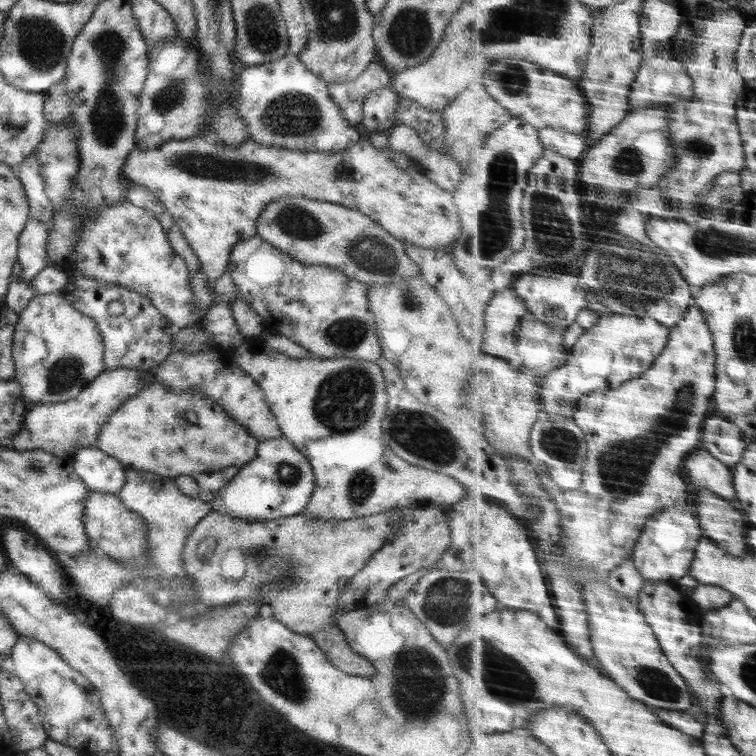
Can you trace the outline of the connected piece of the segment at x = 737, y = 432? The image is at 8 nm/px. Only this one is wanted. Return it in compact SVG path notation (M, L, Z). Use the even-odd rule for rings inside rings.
M715 412L704 424L703 446L722 462L735 466L745 459L749 444L745 431L728 417Z

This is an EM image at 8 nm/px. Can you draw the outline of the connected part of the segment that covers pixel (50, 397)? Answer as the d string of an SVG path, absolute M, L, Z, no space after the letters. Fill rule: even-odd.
M62 292L36 294L19 314L13 334L13 363L14 380L29 405L76 398L86 384L108 369L96 319L74 309Z

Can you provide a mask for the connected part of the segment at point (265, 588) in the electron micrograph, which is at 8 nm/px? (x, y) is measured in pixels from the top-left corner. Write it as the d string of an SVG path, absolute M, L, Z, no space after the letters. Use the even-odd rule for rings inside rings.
M394 509L352 518L352 520L318 520L301 513L256 522L212 510L198 521L192 533L186 537L186 543L182 549L182 568L186 570L186 574L190 574L192 584L204 605L229 605L256 595L266 597L268 599L266 613L272 615L289 630L312 638L333 666L345 674L369 677L375 674L374 666L351 650L345 635L336 626L331 626L331 620L341 602L347 581L364 568L372 554L378 552L386 542L394 538L398 528L400 528L400 515ZM228 550L240 550L242 554L248 556L248 568L242 580L228 580L220 576L220 556L224 556L224 552Z

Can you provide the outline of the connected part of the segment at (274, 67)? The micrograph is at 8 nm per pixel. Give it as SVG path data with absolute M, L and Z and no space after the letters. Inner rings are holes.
M292 52L282 58L256 66L240 66L234 78L234 97L238 115L246 123L246 133L257 144L310 153L336 153L347 150L362 138L356 124L350 124L330 97L328 83L315 75Z

